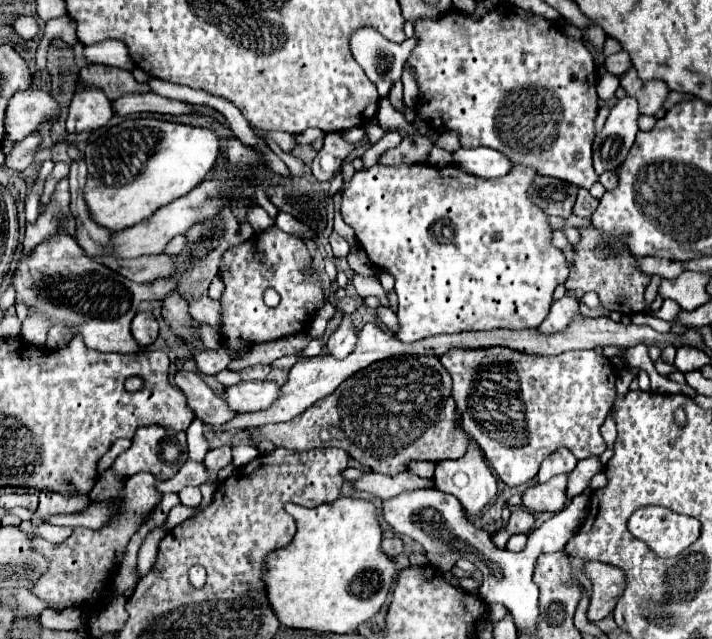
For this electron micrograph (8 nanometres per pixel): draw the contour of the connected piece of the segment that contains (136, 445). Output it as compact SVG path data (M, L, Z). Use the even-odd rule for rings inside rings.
M143 426L137 430L133 444L127 452L123 452L115 464L113 470L117 474L123 476L133 476L139 472L149 472L149 474L157 474L157 478L161 480L169 480L173 478L179 468L187 462L187 440L185 440L185 432L173 432L173 430L165 430L161 426Z

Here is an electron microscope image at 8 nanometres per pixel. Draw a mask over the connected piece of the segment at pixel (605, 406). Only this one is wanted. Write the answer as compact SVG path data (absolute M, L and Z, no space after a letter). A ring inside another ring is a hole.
M509 348L449 350L441 364L453 378L453 398L461 412L463 430L481 446L489 466L507 486L521 486L533 480L539 464L559 448L567 448L575 458L585 460L605 452L607 444L599 432L615 398L615 370L611 362L595 350L573 350L557 356L521 354Z

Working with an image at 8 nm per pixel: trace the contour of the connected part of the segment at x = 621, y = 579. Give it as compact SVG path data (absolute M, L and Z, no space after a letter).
M585 562L583 574L591 580L591 602L589 606L609 606L613 612L619 596L625 590L625 576L623 572L609 564L601 562Z

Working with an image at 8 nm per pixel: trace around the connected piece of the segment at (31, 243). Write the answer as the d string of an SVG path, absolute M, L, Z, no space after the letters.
M59 180L51 202L45 206L45 212L39 216L35 224L27 224L25 232L25 254L31 254L35 246L39 246L45 238L55 232L65 232L75 236L75 218L69 210L69 180Z

